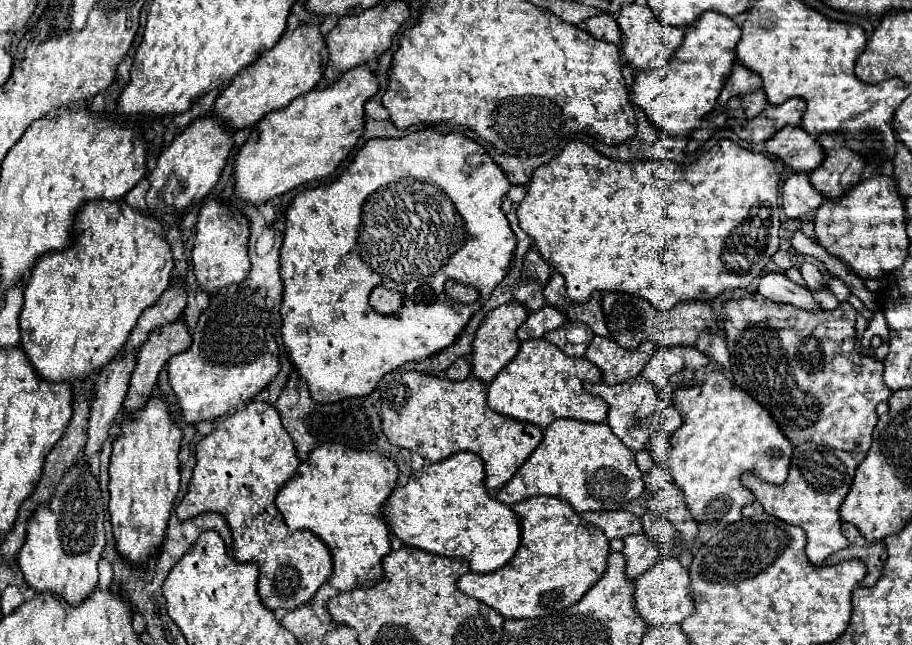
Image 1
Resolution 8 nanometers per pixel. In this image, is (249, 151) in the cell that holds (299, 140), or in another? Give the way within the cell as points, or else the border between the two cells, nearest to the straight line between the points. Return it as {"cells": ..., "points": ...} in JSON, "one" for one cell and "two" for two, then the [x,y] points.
{"cells":"one","points":[[290,137],[271,149]]}

